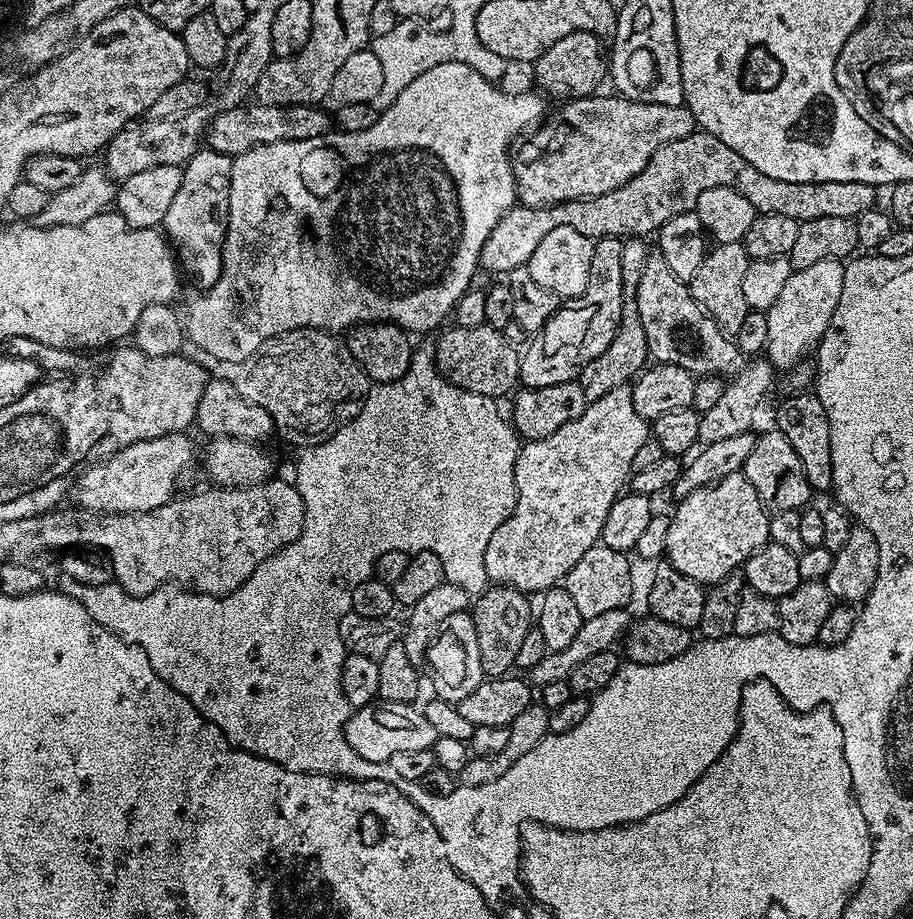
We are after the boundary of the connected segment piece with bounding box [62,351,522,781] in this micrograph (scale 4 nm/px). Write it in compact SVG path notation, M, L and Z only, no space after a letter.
M417 351L412 357L412 365L406 370L406 374L402 374L402 378L398 378L389 384L373 383L368 390L368 396L364 400L362 410L350 422L346 422L330 437L326 442L321 444L314 444L303 449L304 452L300 456L300 461L296 464L296 477L294 483L298 494L304 503L304 525L302 526L302 534L292 543L286 545L282 550L278 550L270 558L266 558L258 566L258 570L254 570L254 574L250 574L250 578L246 582L242 582L242 586L238 586L238 590L234 590L228 596L211 596L205 592L194 592L184 586L177 586L174 584L166 584L162 588L156 588L150 594L145 596L131 596L125 588L120 587L119 584L113 582L110 584L103 584L102 586L86 586L82 582L74 582L74 578L64 576L62 582L62 590L67 596L73 596L75 600L82 606L86 606L86 610L90 614L90 618L94 618L102 626L106 626L110 631L116 633L122 640L128 641L129 644L136 644L146 654L146 658L150 658L150 666L154 666L154 670L158 674L158 678L162 678L168 683L171 688L178 690L178 694L182 694L186 699L193 704L196 709L205 716L214 726L218 726L226 734L226 738L236 748L240 748L243 752L249 752L255 756L266 758L270 762L274 762L278 766L282 766L291 772L309 772L312 776L335 776L345 780L368 780L379 781L381 779L380 772L382 772L381 765L371 764L366 762L354 750L354 746L350 746L350 742L346 738L346 727L348 725L349 717L352 715L354 709L346 702L346 694L342 692L342 672L344 666L344 657L346 649L344 647L344 638L342 635L342 625L346 613L352 611L352 592L362 582L373 579L376 570L376 560L384 554L390 554L390 550L402 550L409 554L417 552L436 552L438 558L442 558L444 563L444 574L449 584L457 584L462 586L469 594L469 597L479 597L480 593L485 588L489 587L490 581L486 574L486 548L490 546L490 540L494 538L494 532L498 530L506 522L506 518L512 515L516 508L516 463L518 462L518 454L522 447L521 437L518 435L515 428L512 427L512 421L504 412L499 408L497 401L490 396L483 396L482 394L474 394L470 390L460 388L457 384L452 383L447 376L440 373L440 369L436 367L436 362L431 351L420 352Z

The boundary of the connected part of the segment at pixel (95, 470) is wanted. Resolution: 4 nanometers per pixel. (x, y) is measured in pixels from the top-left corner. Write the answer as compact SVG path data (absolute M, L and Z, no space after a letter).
M171 432L153 440L134 442L111 453L104 458L108 460L102 461L101 464L89 463L79 473L81 476L75 477L70 496L71 499L76 499L73 501L79 507L91 512L149 512L158 506L169 504L177 495L176 483L179 482L180 475L191 466L195 456L192 440L184 432Z

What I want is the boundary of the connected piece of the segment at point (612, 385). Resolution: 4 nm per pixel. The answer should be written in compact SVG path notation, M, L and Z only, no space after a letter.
M628 238L622 246L622 282L624 283L624 305L622 306L622 318L610 346L594 358L580 371L578 377L586 398L591 402L610 394L610 390L625 387L633 378L644 371L650 360L648 343L646 342L646 330L642 330L642 318L638 318L638 302L636 291L638 282L642 282L642 270L646 270L646 262L650 255L649 241L644 238Z

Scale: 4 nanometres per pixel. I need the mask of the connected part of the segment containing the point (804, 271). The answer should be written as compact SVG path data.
M823 260L814 262L814 266L797 268L793 271L790 282L778 294L774 306L768 308L768 321L770 322L770 338L766 349L766 359L776 370L791 370L805 358L815 353L816 345L820 343L824 332L832 322L832 315L838 306L838 298L842 298L842 278L844 277L844 264L838 260Z

